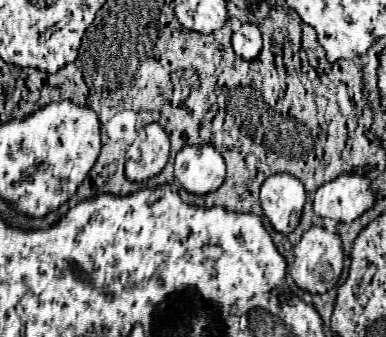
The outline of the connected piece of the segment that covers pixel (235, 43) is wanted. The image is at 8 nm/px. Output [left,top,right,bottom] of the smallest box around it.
[232,24,262,60]

